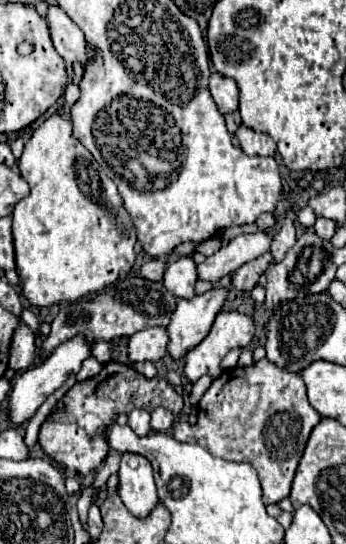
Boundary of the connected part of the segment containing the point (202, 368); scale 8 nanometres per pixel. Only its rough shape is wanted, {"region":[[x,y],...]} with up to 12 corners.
{"region":[[222,311],[210,333],[186,353],[186,377],[220,375],[232,347],[246,349],[254,319]]}

